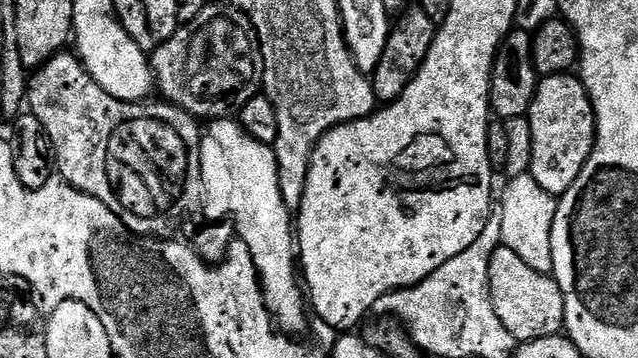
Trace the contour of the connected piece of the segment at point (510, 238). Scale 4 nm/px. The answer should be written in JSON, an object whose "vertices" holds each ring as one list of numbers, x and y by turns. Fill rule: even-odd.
{"vertices":[[528,173,512,178,508,182,505,194,500,194,499,212,501,215,501,244,505,245,527,267,535,267,535,271,552,274,553,256,551,255,551,231,555,223,555,211,557,210,558,198,553,197]]}

